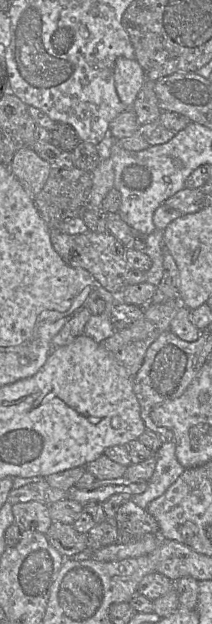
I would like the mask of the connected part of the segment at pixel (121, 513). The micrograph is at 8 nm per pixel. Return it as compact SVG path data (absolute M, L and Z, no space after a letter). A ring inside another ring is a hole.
M132 500L123 503L116 513L117 544L135 543L145 534L159 535L157 520Z

